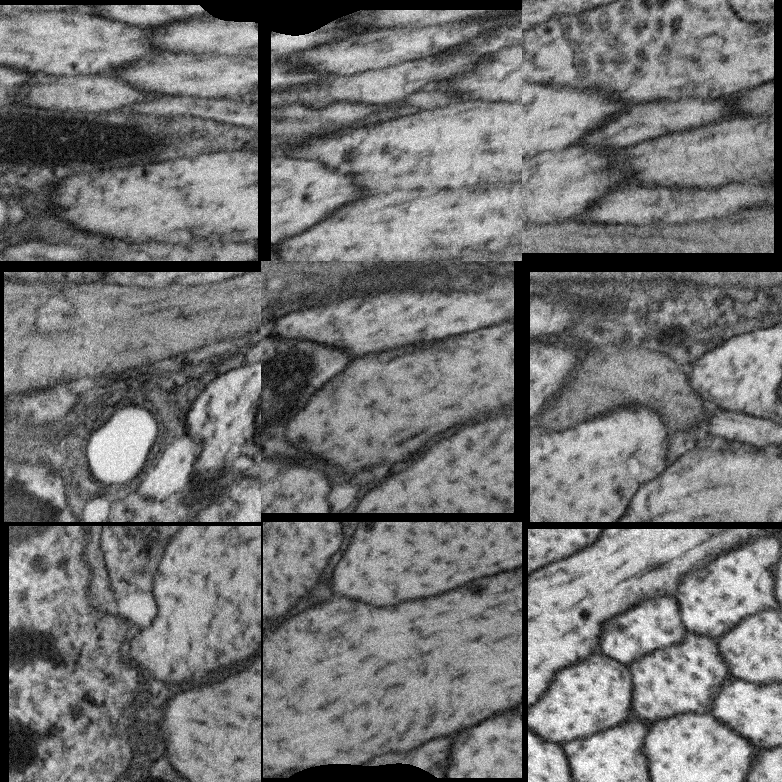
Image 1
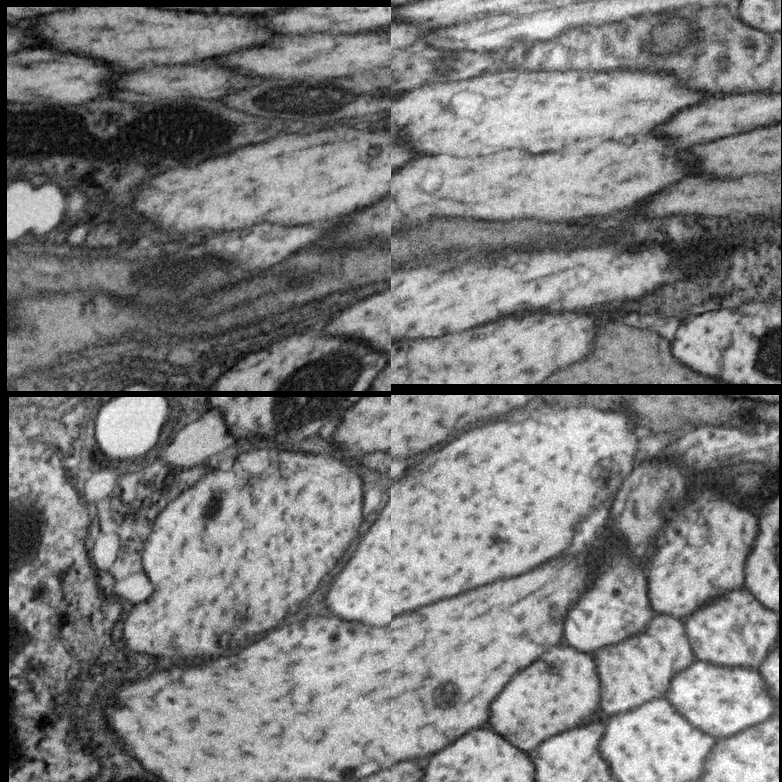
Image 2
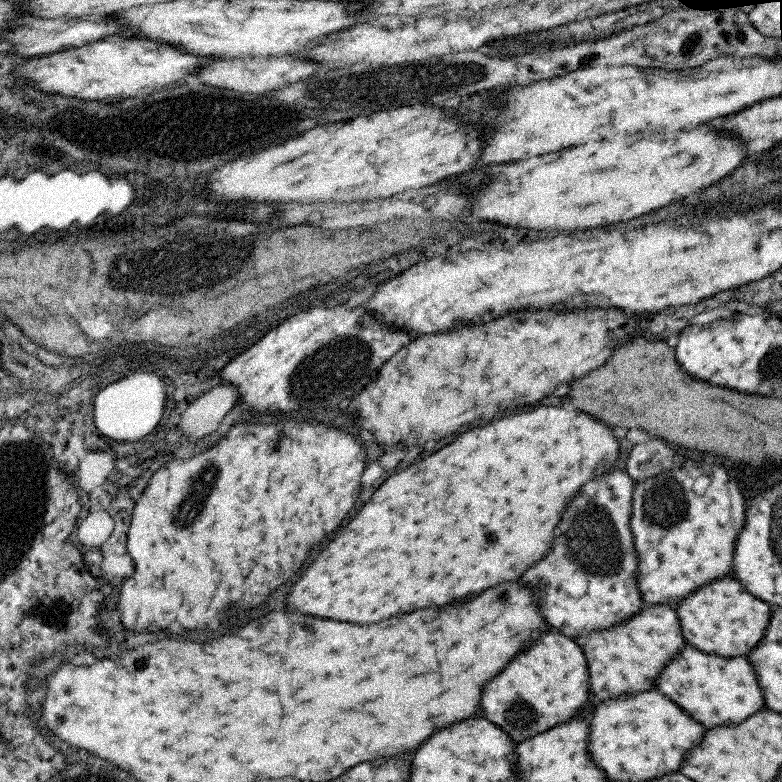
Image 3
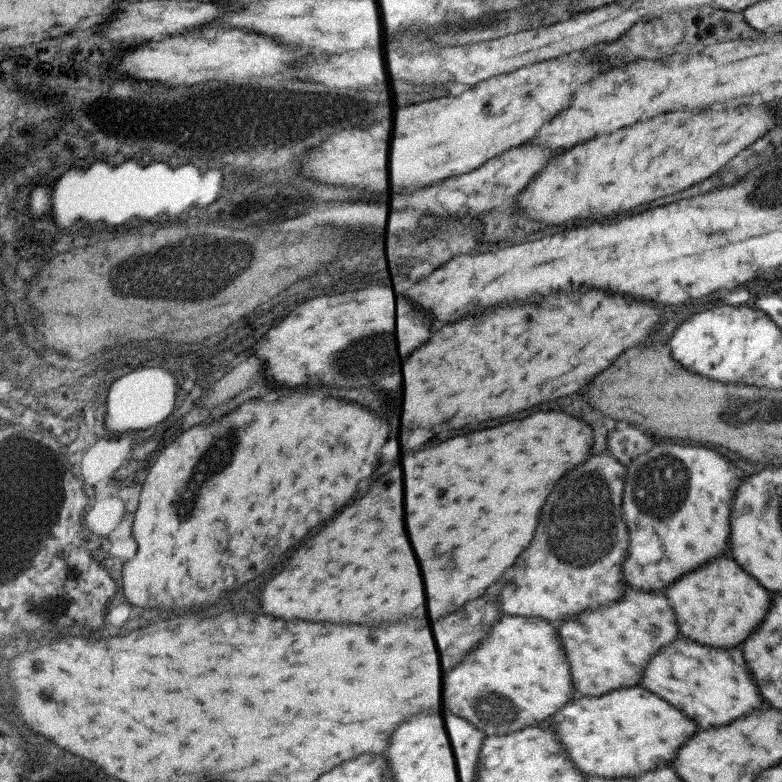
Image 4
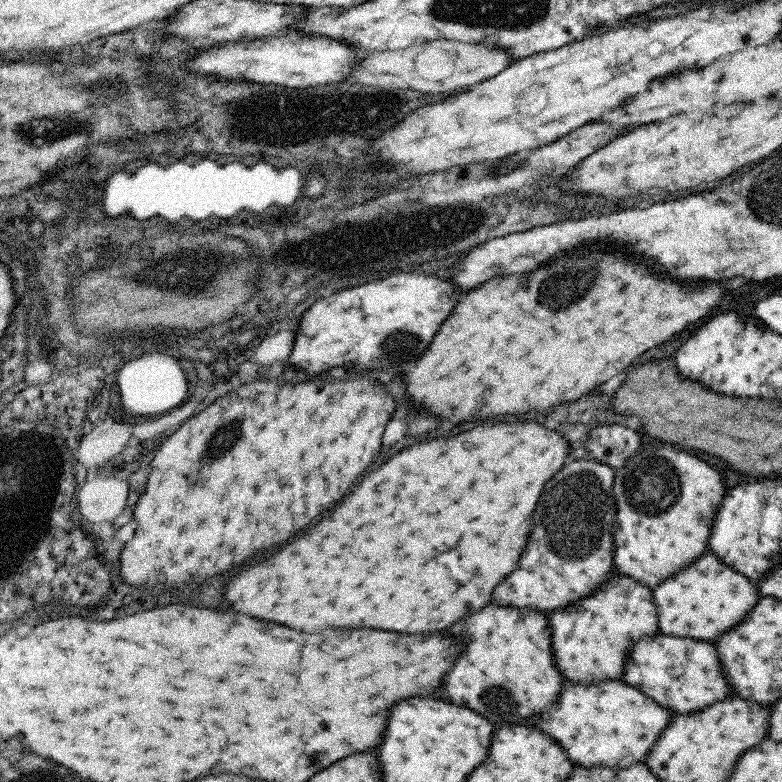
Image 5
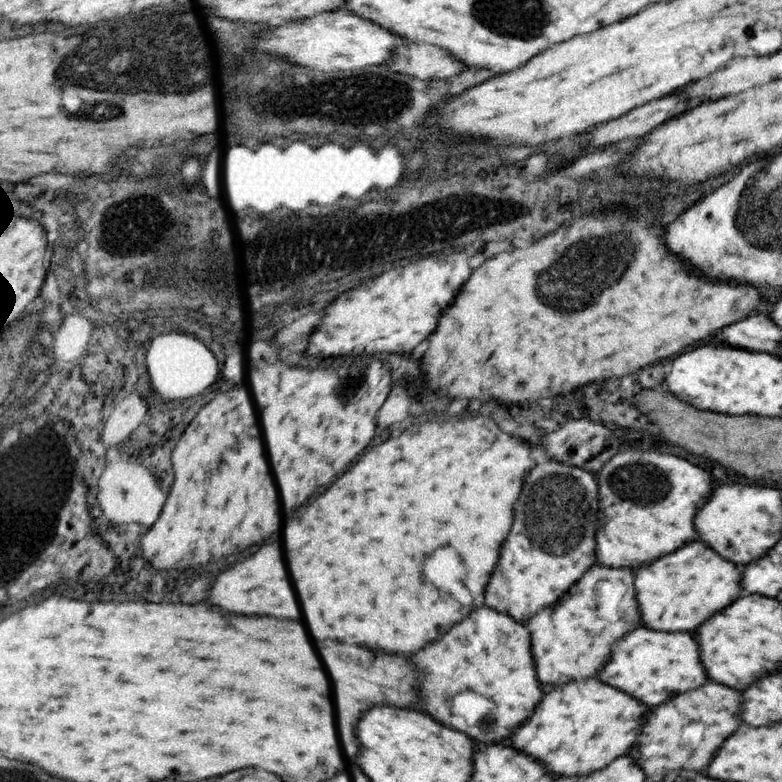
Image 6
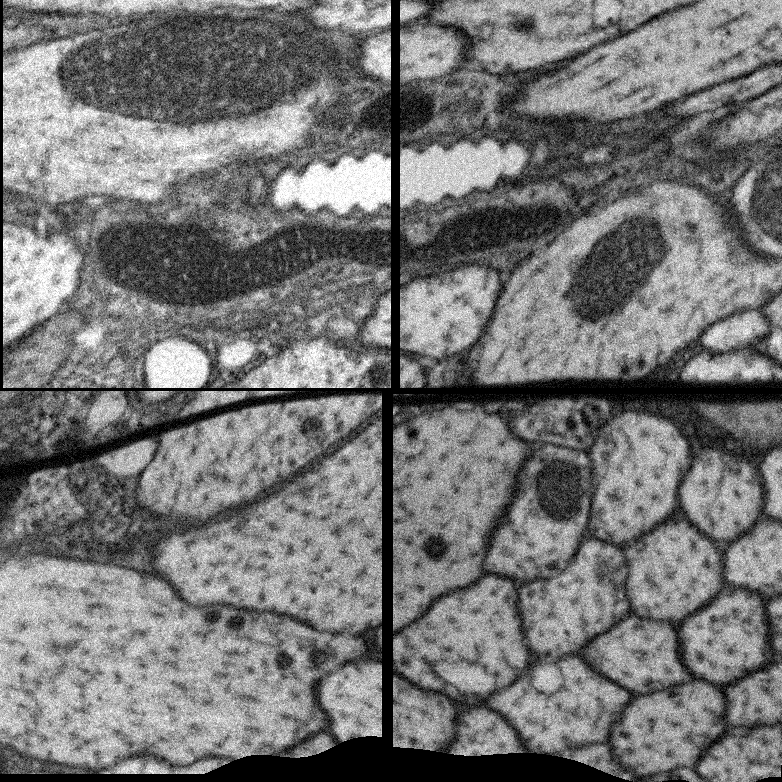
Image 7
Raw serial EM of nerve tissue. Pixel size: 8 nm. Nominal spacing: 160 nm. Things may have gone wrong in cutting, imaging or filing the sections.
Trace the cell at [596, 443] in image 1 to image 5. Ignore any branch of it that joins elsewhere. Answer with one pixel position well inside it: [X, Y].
[357, 568]

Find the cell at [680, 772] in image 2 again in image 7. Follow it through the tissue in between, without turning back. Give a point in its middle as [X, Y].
[570, 706]

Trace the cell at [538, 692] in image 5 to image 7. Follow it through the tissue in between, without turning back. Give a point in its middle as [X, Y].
[483, 626]

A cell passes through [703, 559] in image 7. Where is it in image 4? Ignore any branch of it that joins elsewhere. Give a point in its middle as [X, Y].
[721, 605]

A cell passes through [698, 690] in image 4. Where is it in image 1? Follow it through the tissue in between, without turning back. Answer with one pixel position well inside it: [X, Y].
[767, 716]

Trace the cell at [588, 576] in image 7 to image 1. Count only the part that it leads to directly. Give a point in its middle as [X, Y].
[665, 684]

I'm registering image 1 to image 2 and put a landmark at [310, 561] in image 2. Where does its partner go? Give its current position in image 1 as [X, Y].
[292, 548]

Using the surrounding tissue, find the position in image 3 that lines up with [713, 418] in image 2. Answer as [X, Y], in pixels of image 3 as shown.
[717, 415]

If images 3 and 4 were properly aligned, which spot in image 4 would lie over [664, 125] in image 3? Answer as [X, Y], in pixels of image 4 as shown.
[650, 122]

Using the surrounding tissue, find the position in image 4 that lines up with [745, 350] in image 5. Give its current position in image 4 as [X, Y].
[734, 344]

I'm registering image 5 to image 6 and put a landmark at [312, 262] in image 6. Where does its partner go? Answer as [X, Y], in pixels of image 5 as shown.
[325, 258]

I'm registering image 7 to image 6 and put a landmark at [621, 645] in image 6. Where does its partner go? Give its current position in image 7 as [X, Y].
[626, 634]

